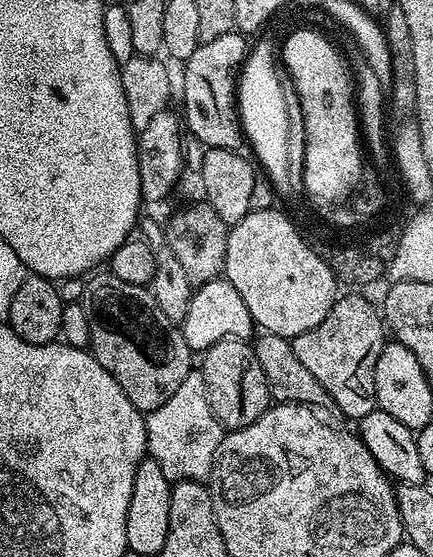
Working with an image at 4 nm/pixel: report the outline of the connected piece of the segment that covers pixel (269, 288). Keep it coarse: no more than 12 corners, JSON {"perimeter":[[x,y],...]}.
{"perimeter":[[279,211],[230,225],[223,272],[264,333],[316,328],[331,267]]}

